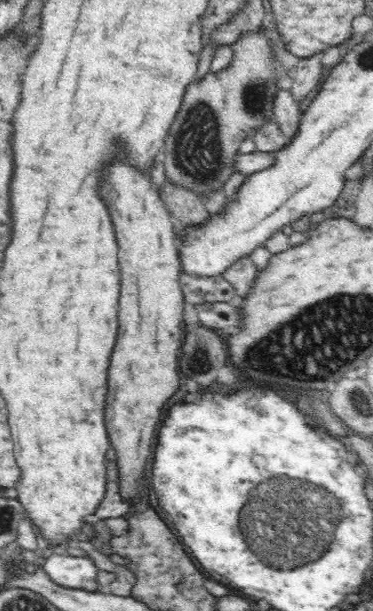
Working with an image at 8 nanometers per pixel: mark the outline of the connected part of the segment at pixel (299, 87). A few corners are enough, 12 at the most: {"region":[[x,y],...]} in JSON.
{"region":[[323,53],[301,58],[288,75],[298,101],[317,89]]}

